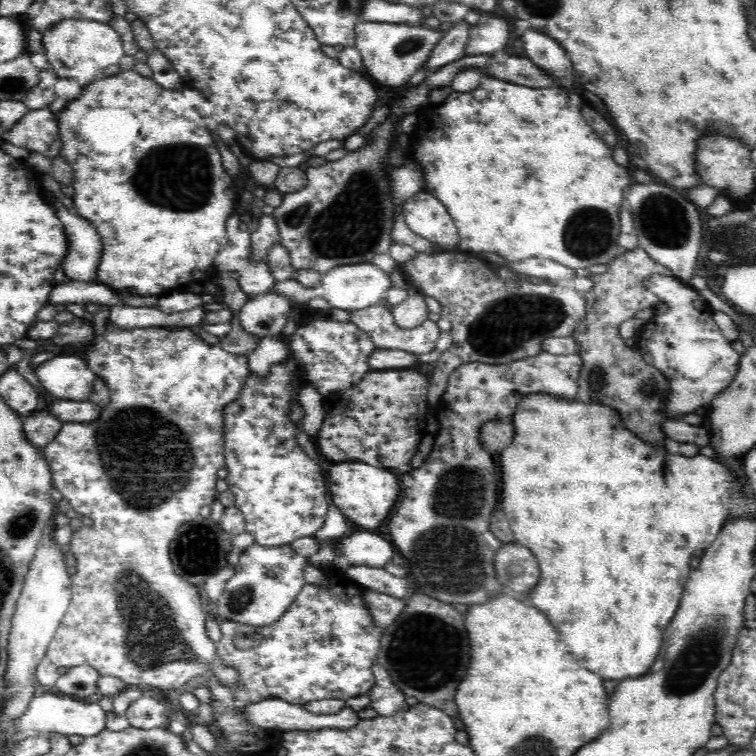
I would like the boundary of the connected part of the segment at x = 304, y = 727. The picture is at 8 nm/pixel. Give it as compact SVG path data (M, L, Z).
M270 698L245 707L243 716L251 724L266 730L280 729L286 733L289 731L308 733L323 729L351 730L360 720L358 712L352 708L341 708L337 714L318 715L279 698Z

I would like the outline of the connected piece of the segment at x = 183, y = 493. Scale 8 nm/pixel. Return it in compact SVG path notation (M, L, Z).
M106 324L106 330L102 334L102 340L92 344L82 357L85 358L88 367L96 377L104 380L110 391L110 402L103 406L102 414L92 424L78 426L77 422L63 424L58 434L41 449L52 471L53 484L61 492L63 498L70 501L71 508L83 517L93 520L92 525L83 527L82 532L77 533L68 545L68 554L76 559L75 573L71 573L70 582L72 598L66 614L54 638L50 641L45 656L47 656L58 668L70 668L88 665L95 668L102 676L117 676L131 684L148 684L161 690L181 689L178 700L184 712L194 713L198 710L200 702L193 690L186 688L186 683L194 676L214 675L228 687L239 685L238 669L221 663L217 655L216 645L207 637L205 627L207 612L202 611L200 592L196 585L185 578L180 577L173 569L172 561L168 555L170 543L178 529L188 521L193 521L200 516L200 510L204 506L211 507L216 499L216 472L224 468L224 408L238 400L238 394L244 386L244 382L251 374L249 371L248 357L241 354L232 354L222 349L220 344L210 344L202 339L192 329L168 330L164 327L140 327L133 329L116 329Z

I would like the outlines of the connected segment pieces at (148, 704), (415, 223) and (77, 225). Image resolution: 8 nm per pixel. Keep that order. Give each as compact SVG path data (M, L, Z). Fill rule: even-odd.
M149 696L138 698L126 710L130 727L140 730L168 729L170 717L174 714L171 704L162 703Z
M424 190L414 194L414 196L411 196L402 204L402 211L406 225L418 237L439 245L442 251L447 252L453 252L454 246L459 245L459 235L457 227L454 226L454 220L448 216L446 206L442 202L438 202L432 194Z
M55 197L52 203L55 213L62 222L68 241L68 252L64 258L64 273L70 280L96 281L98 266L102 257L102 242L94 226L77 214L64 208Z

